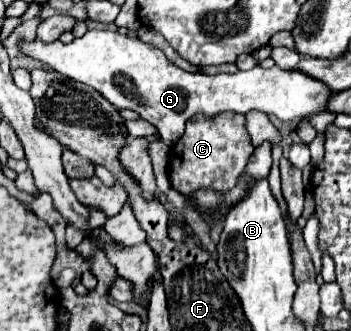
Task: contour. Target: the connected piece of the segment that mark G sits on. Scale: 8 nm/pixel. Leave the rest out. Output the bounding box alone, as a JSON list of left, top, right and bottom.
[22,30,332,146]

